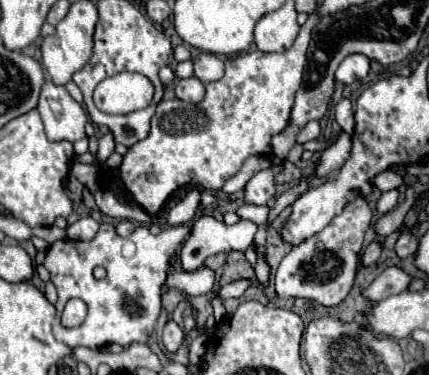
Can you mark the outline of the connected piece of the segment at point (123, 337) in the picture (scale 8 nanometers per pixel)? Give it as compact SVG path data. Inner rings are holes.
M103 223L91 241L59 239L51 243L43 265L57 287L57 315L61 315L65 303L73 297L83 299L89 307L87 319L79 327L65 329L59 321L55 321L55 339L69 347L83 345L89 349L101 349L109 343L119 343L123 347L129 347L131 343L147 343L161 313L161 295L167 273L189 231L191 229L187 225L179 225L165 227L159 235L153 235L147 227L139 225L129 237L119 237L113 225ZM97 265L107 269L107 277L101 281L93 277L93 269Z

